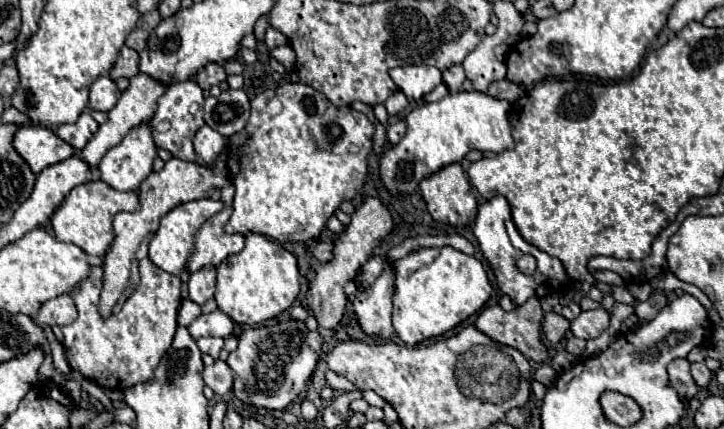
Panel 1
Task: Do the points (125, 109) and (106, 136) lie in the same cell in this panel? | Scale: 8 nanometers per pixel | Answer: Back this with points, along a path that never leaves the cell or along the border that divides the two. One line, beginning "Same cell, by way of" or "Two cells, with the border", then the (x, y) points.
Same cell, by way of (119, 122)

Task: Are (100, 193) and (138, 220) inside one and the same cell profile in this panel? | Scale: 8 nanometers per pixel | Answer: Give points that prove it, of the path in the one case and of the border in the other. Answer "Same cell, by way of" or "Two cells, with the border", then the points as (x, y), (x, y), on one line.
Two cells, with the border (100, 260), (109, 253), (109, 249), (113, 246), (115, 240), (113, 219), (115, 215), (140, 209), (138, 193), (136, 191)

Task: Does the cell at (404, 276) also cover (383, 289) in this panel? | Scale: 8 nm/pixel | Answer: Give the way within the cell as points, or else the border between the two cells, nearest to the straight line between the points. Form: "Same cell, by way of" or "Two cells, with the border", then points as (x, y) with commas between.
Two cells, with the border (388, 264), (391, 264), (395, 276), (394, 293), (392, 298), (392, 324), (395, 328), (396, 335)

